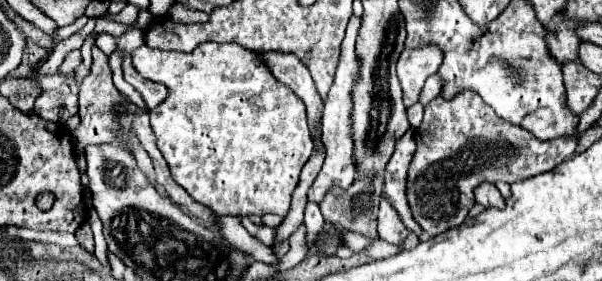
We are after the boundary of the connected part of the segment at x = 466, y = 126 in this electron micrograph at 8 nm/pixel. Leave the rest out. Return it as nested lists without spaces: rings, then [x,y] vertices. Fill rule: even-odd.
[[[469,89],[457,93],[453,99],[443,99],[439,95],[425,107],[423,123],[415,135],[417,153],[411,161],[409,181],[407,181],[407,199],[413,211],[413,219],[429,235],[439,235],[441,231],[459,227],[465,221],[469,209],[475,205],[475,195],[473,195],[475,187],[479,187],[483,181],[491,179],[491,183],[497,181],[515,183],[527,177],[547,173],[575,153],[577,141],[579,135],[575,135],[575,139],[539,141],[529,131],[523,131],[523,127],[499,119],[499,115],[487,103],[483,103],[483,99],[475,91]]]

